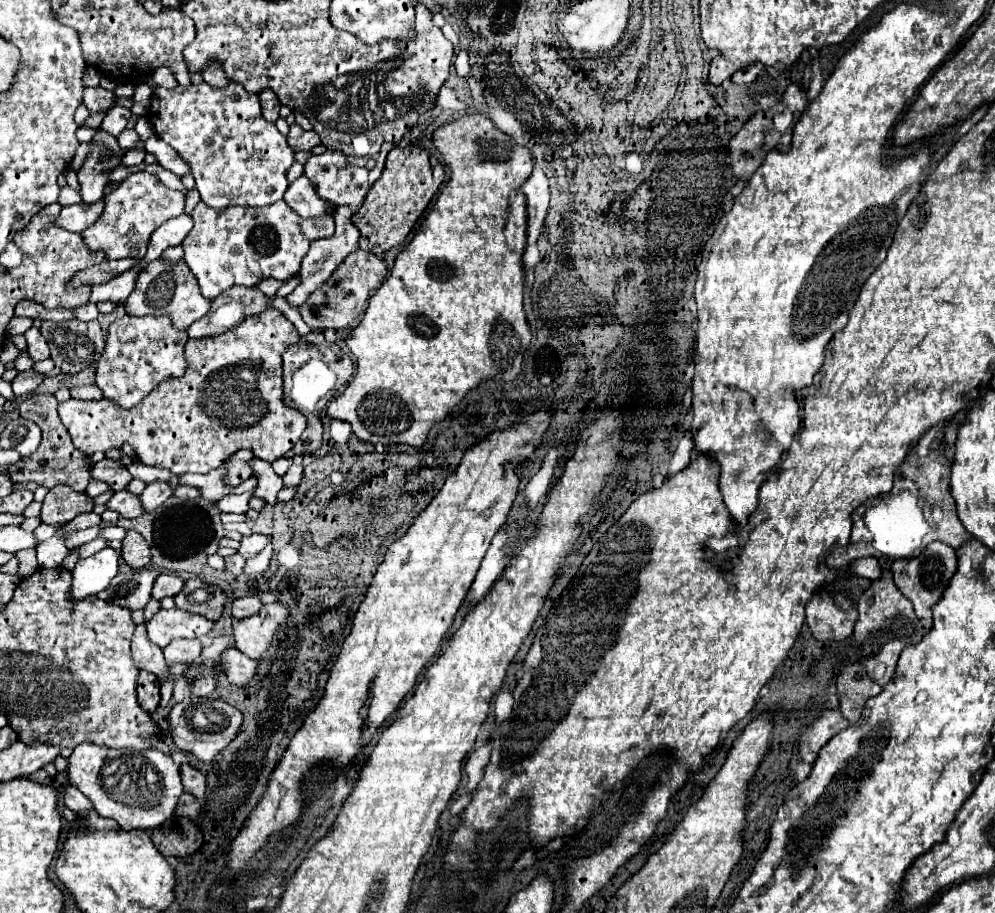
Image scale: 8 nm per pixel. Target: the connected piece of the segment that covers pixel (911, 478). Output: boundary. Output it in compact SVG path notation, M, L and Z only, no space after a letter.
M932 450L928 456L920 458L918 454L908 454L904 458L904 462L896 468L896 476L894 476L894 488L896 492L902 490L910 490L914 496L918 496L920 500L920 508L924 510L924 518L930 524L930 536L928 542L932 540L940 540L950 544L952 548L958 548L960 544L968 542L972 536L964 530L962 522L956 516L956 506L954 506L954 498L950 494L950 470L952 464L948 462L948 458L942 452Z

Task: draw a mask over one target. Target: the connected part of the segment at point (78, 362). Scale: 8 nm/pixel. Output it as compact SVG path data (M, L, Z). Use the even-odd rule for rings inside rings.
M50 322L42 324L42 336L48 340L54 364L66 372L76 374L88 366L94 366L104 352L104 334L100 324L94 322Z

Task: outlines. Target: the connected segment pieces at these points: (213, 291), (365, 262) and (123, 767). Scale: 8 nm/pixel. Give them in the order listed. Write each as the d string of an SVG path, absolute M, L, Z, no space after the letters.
M278 200L276 204L270 204L268 208L240 208L240 206L228 206L222 210L216 210L204 202L198 202L192 210L194 228L184 238L182 246L186 252L186 262L196 276L202 294L208 300L214 300L218 294L232 286L256 286L258 282L266 278L276 280L288 280L298 274L302 258L306 256L310 242L316 238L330 238L334 232L334 218L332 212L326 212L322 218L302 218L298 216L284 200Z
M356 248L350 252L344 262L334 270L334 274L320 286L316 288L308 300L298 308L304 322L312 330L344 330L344 328L356 328L362 318L358 318L368 304L368 298L382 286L386 278L386 264L382 256L374 256L372 252Z
M80 744L74 748L68 760L70 760L70 766L68 766L70 784L76 786L86 798L90 798L90 802L94 804L94 810L100 816L116 820L122 830L152 830L162 826L166 820L174 816L178 798L184 792L184 786L180 782L180 768L172 762L170 754L156 748L148 752L120 752L120 750L96 746L96 744Z

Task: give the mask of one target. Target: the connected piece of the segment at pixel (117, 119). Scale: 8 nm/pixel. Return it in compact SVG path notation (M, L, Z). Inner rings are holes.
M116 104L114 108L110 108L110 110L106 112L104 122L102 122L102 128L104 128L106 132L112 132L112 136L118 136L118 134L126 128L130 116L132 116L132 112L130 112L128 108Z

